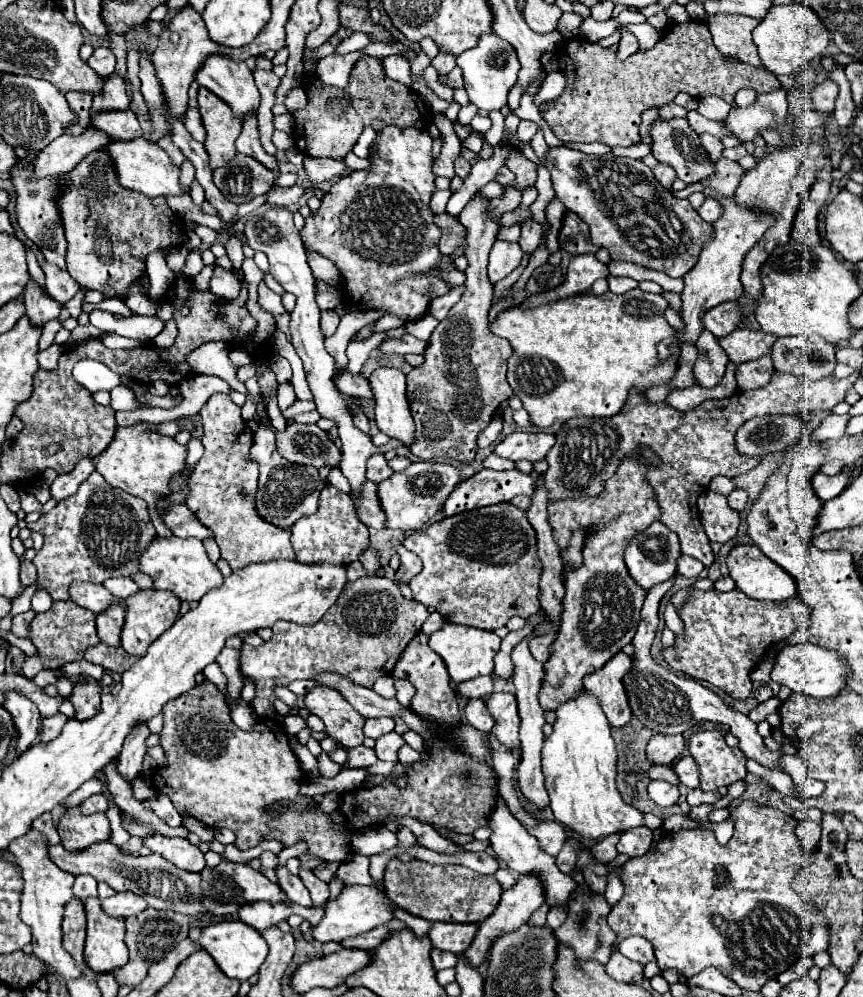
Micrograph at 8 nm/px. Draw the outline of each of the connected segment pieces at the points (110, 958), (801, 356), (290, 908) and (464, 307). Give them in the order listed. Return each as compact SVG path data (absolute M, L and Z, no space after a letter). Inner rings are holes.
M99 897L83 899L87 911L87 943L85 943L85 961L97 971L113 971L127 963L125 947L125 919L111 917L103 911Z
M819 335L779 337L773 345L771 359L777 371L807 381L827 379L835 369L835 349Z
M249 903L249 905L243 905L243 909L239 909L239 919L257 931L277 927L289 915L301 915L303 919L309 919L313 925L317 925L315 921L317 917L321 917L319 913L323 907L325 903L311 909L295 903L289 903L289 905L287 903Z
M475 193L459 215L459 221L469 233L465 253L469 259L469 269L465 271L467 289L461 301L435 327L425 349L423 365L407 375L407 401L415 421L415 441L409 445L409 451L425 461L437 457L473 461L477 435L491 423L501 401L513 395L505 381L507 359L513 349L507 339L495 337L489 331L493 285L487 277L487 257L499 231L499 223L491 217L489 205L491 199Z

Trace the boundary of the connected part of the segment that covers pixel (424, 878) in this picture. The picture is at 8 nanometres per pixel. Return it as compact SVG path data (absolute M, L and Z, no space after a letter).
M393 857L383 877L387 897L403 911L427 921L479 923L487 919L499 905L501 885L493 875L477 875L461 865L429 865L423 861L399 861Z

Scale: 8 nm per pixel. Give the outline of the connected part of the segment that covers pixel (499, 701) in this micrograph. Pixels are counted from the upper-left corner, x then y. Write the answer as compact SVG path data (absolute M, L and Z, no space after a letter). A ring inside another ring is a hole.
M491 693L485 699L485 705L495 719L495 725L491 733L497 737L501 745L505 745L509 751L519 751L519 715L515 707L515 695L513 693Z

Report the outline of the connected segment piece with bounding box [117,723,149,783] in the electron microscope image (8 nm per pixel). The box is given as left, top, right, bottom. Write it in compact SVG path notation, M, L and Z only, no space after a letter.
M143 723L143 727L139 727L139 731L135 731L135 735L131 735L131 739L127 739L127 743L123 743L123 751L119 753L117 771L129 783L141 775L143 755L147 753L147 747L145 747L147 737L149 737L149 727L147 727L147 723Z

